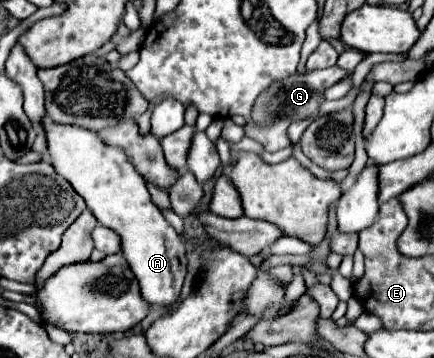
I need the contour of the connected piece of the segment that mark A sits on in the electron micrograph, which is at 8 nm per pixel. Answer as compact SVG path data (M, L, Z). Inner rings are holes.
M46 120L42 122L42 126L44 126L48 154L50 154L50 162L52 162L54 170L60 176L64 176L72 184L72 188L86 200L86 206L92 210L92 214L96 216L96 220L102 226L112 228L112 230L116 230L120 234L120 238L122 238L122 254L126 256L130 268L134 270L134 274L136 274L136 278L140 282L142 296L152 306L174 306L176 302L180 302L180 288L182 288L182 282L186 278L184 244L182 244L178 232L164 220L164 216L160 214L160 210L152 202L144 178L136 172L134 164L128 160L124 150L118 148L118 146L104 144L98 138L96 132L80 128L80 126L68 126L68 124L46 122Z

